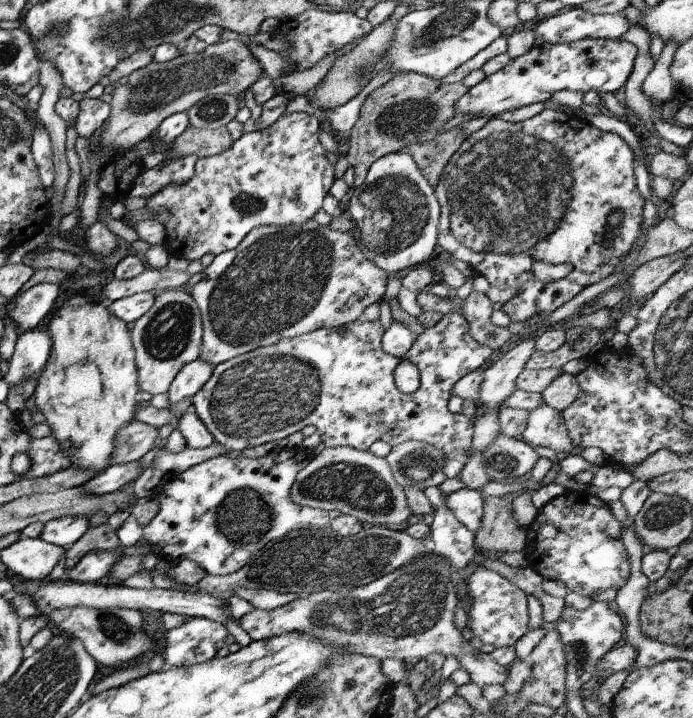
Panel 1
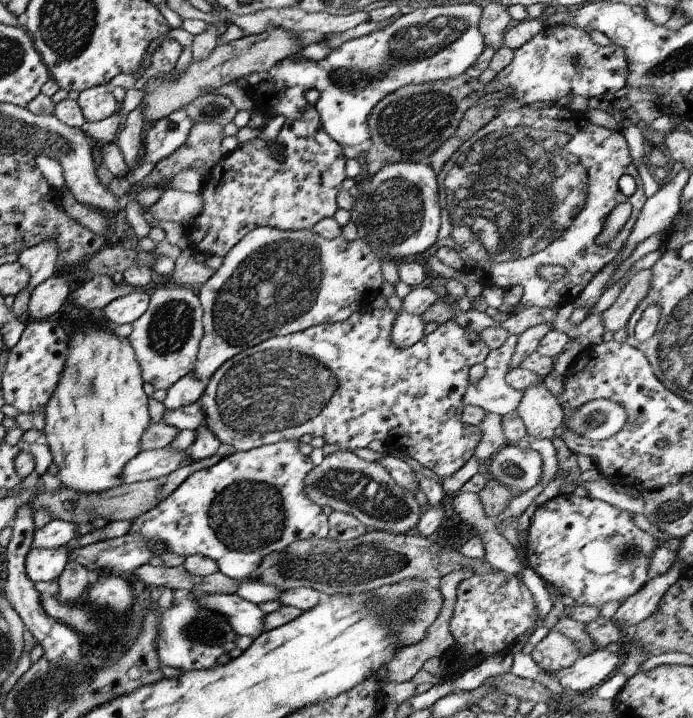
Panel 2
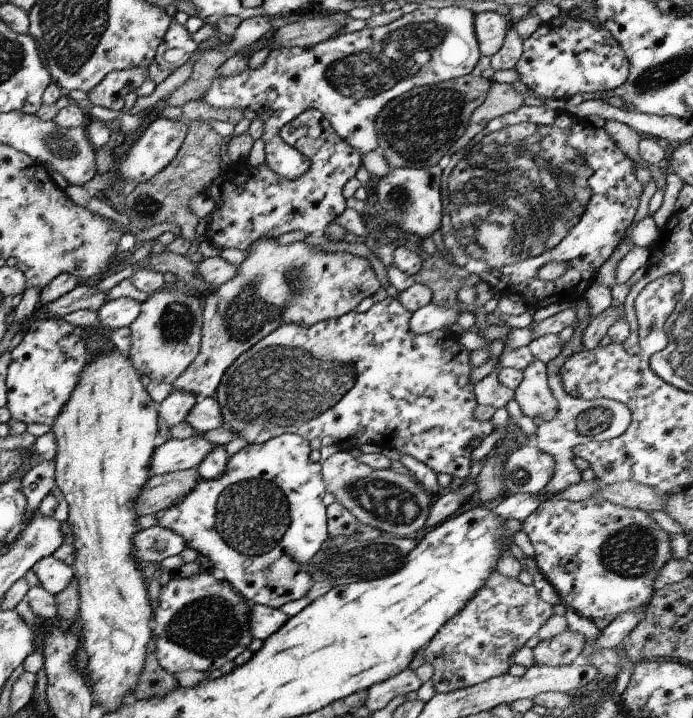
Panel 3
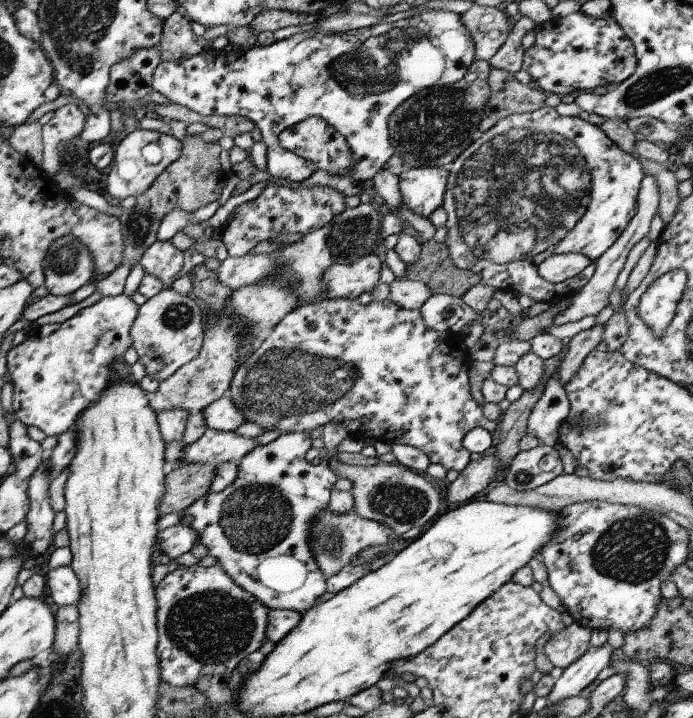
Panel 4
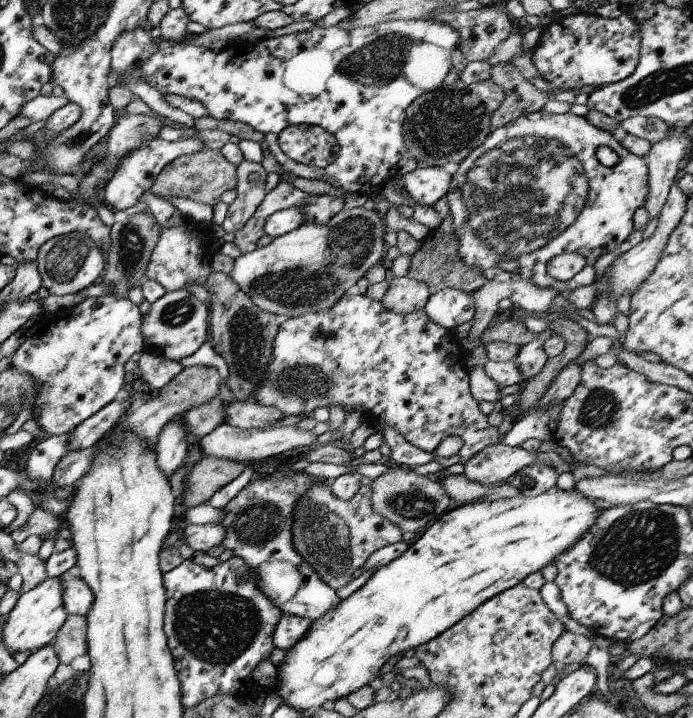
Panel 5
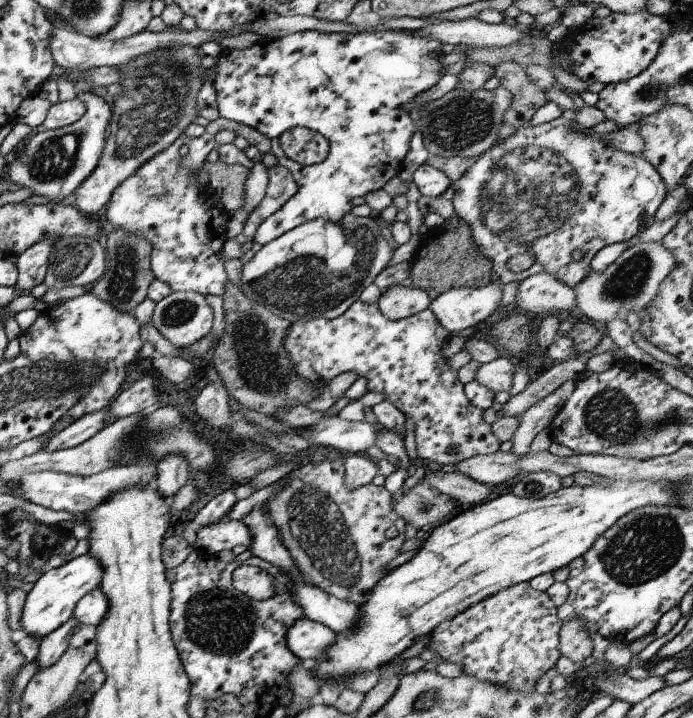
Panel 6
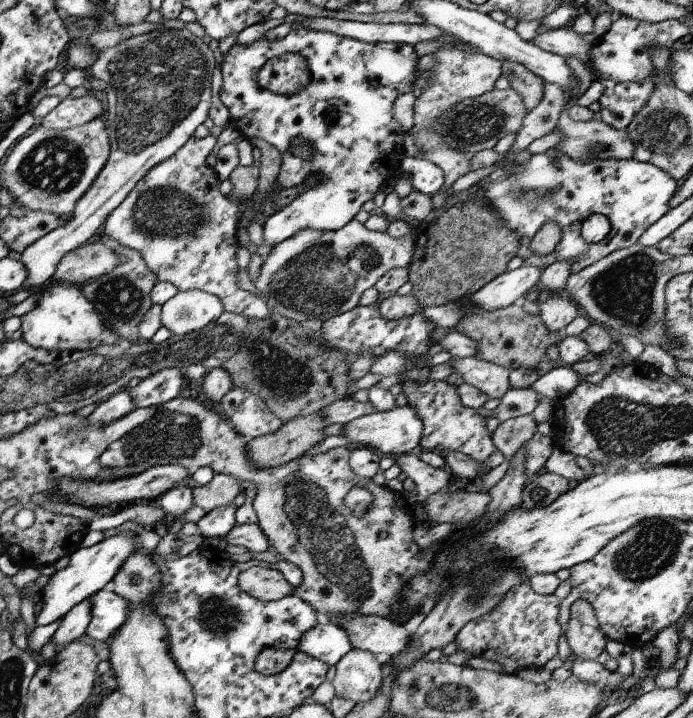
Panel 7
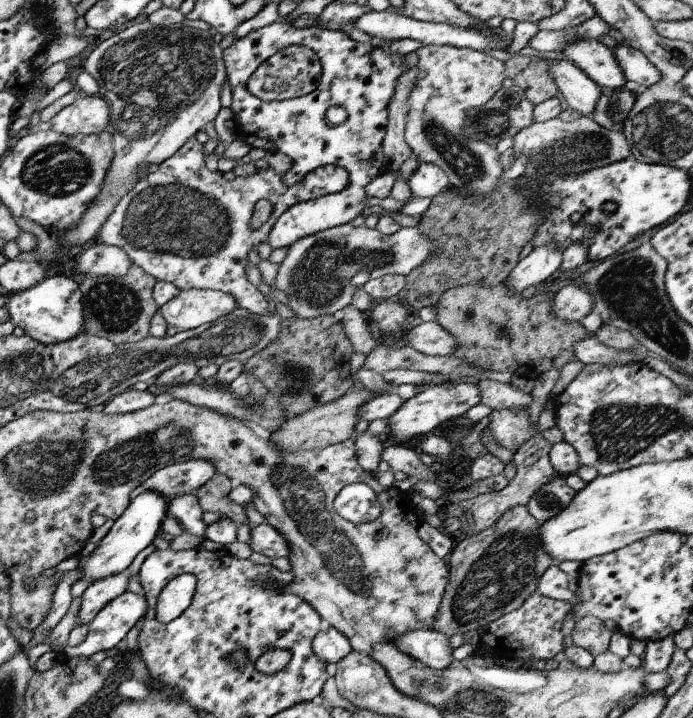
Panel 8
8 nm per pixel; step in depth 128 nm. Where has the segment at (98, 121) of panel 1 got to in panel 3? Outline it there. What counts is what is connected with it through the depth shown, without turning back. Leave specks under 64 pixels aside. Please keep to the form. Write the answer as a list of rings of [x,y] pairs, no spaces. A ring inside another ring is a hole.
[[[146,68],[110,72],[86,93],[85,102],[108,110],[120,111],[124,108],[123,100],[125,100],[125,96],[135,92],[141,86],[141,82],[146,79],[146,75]]]

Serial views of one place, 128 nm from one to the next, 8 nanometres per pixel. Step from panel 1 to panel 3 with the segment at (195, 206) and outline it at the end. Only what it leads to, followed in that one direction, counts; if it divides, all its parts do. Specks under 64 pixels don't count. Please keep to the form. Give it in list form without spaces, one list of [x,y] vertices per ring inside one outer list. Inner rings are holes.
[[[305,109],[291,122],[283,124],[278,135],[307,158],[305,174],[287,180],[271,172],[267,165],[261,164],[256,167],[257,170],[247,170],[247,178],[235,185],[232,179],[239,174],[240,162],[227,165],[227,170],[220,175],[219,199],[214,202],[209,229],[204,236],[207,242],[220,249],[245,250],[259,238],[275,238],[297,230],[305,234],[322,232],[343,212],[345,200],[341,194],[342,188],[359,168],[359,151],[347,146],[317,109]]]

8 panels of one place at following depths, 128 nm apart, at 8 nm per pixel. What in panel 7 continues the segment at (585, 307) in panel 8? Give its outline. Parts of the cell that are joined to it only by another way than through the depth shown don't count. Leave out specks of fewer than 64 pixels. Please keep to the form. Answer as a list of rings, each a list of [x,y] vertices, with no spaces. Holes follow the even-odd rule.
[[[565,293],[552,294],[539,303],[539,320],[547,332],[559,332],[577,316],[577,304]]]

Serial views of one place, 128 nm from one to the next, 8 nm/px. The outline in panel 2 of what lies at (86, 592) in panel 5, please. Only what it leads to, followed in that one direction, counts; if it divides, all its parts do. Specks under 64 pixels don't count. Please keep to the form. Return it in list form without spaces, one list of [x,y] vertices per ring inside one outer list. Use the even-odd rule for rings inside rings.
[[[68,545],[57,548],[29,548],[23,560],[25,576],[33,583],[58,580],[68,562]]]

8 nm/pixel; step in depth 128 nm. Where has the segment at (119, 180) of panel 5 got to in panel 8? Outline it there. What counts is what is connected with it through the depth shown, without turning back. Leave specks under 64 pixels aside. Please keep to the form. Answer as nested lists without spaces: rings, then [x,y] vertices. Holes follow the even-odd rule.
[[[195,137],[189,138],[179,150],[167,160],[160,162],[153,170],[143,175],[122,197],[113,212],[107,216],[98,230],[99,240],[105,246],[115,246],[123,249],[135,266],[145,270],[156,281],[167,281],[176,286],[179,291],[189,289],[211,289],[232,296],[235,306],[247,312],[262,315],[269,314],[267,301],[245,277],[247,254],[251,248],[266,242],[267,234],[280,214],[296,203],[319,199],[325,195],[339,193],[347,184],[347,173],[339,167],[325,165],[314,168],[305,174],[299,182],[285,186],[281,177],[274,170],[266,168],[258,170],[253,176],[234,178],[226,181],[222,173],[208,170],[203,161],[203,144]],[[257,200],[269,201],[272,212],[268,219],[257,229],[249,228],[249,218]]]

